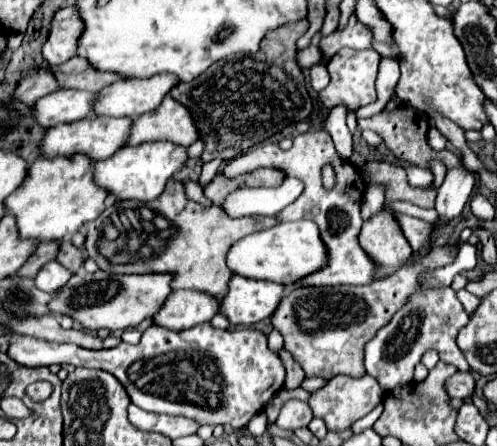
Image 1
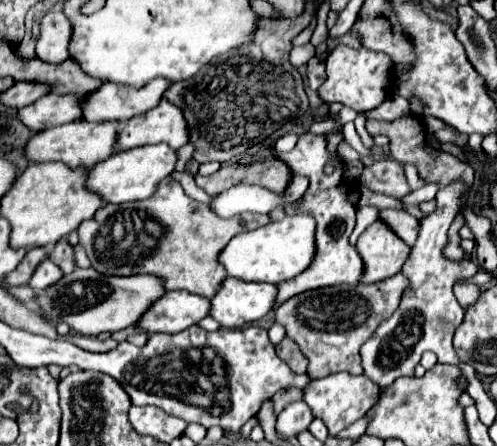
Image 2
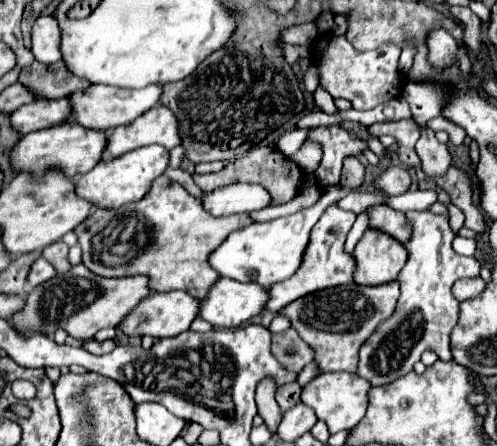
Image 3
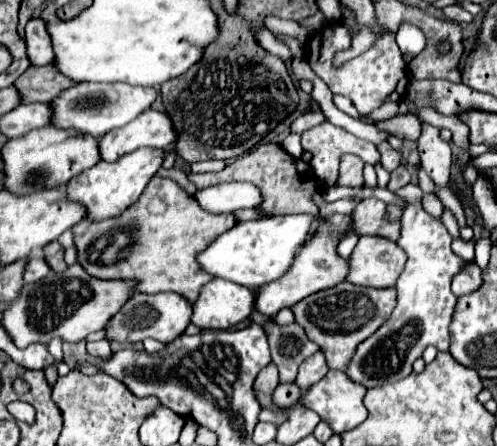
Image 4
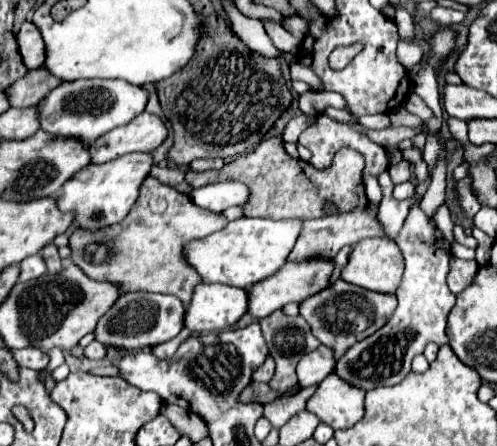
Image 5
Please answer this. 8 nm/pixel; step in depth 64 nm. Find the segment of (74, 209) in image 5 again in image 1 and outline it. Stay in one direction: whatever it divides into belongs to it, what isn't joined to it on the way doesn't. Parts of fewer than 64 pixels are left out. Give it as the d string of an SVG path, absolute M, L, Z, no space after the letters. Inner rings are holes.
M146 142L138 146L124 146L112 158L96 162L94 182L112 194L116 200L154 200L162 194L168 178L186 162L186 148L172 142Z

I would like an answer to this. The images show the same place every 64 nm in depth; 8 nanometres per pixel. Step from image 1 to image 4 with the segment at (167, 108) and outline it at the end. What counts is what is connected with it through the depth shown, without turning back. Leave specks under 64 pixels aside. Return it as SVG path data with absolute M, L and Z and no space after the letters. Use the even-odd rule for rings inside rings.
M146 110L130 124L116 128L100 138L98 150L100 158L106 162L114 162L124 156L126 150L138 148L166 148L174 140L172 122L166 114L158 110ZM118 150L124 150L118 154Z

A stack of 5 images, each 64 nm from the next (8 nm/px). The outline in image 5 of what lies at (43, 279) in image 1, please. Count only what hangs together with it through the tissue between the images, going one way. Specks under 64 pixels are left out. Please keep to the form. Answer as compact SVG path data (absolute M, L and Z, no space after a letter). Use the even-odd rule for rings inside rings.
M40 254L28 256L26 260L20 262L20 280L34 280L40 278L46 272L46 264Z

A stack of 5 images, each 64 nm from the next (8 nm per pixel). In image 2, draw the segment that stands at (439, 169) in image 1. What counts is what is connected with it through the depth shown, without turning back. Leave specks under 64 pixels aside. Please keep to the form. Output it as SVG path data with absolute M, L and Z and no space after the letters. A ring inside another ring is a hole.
M428 184L428 186L413 191L404 196L404 198L400 198L400 202L402 202L402 204L408 204L408 206L422 204L422 202L428 202L428 200L434 199L436 196L436 190L438 190L436 186Z

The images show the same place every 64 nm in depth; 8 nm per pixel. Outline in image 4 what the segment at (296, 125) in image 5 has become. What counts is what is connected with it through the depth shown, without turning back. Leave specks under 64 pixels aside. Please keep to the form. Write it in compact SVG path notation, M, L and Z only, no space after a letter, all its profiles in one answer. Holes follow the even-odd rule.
M306 112L306 114L298 116L298 118L292 122L290 132L292 132L292 134L302 134L304 130L308 130L308 128L312 128L312 126L322 124L324 120L326 120L326 118L324 118L324 114L322 114L322 112Z

